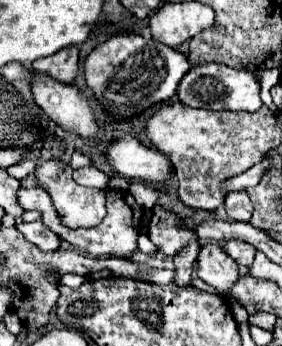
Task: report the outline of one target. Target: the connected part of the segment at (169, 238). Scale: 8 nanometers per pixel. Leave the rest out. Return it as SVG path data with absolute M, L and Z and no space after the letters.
M154 207L154 215L148 225L148 237L160 251L170 257L178 255L192 239L196 239L190 227L182 227L180 219L162 207Z

